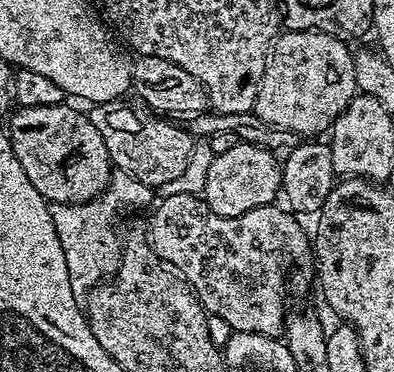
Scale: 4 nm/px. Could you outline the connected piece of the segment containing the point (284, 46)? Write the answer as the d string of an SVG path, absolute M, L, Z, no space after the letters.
M316 31L282 32L273 42L271 56L257 92L255 112L259 119L277 129L284 129L289 135L293 135L293 133L321 135L324 129L326 132L358 92L353 53L345 45L348 44L342 38L332 37L329 33Z

